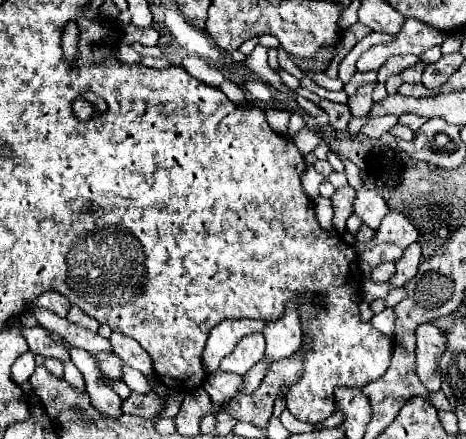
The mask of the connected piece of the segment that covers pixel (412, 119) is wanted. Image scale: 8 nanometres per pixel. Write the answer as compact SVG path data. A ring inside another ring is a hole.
M405 113L405 115L401 115L401 117L399 117L399 123L401 123L401 125L407 125L407 127L409 127L409 129L413 129L413 131L417 131L425 121L427 121L425 117L411 115L411 113Z

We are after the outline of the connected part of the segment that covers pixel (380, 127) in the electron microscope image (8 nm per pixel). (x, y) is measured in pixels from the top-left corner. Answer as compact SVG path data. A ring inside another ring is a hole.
M396 115L377 117L373 119L373 121L369 121L369 123L361 129L361 133L369 135L369 137L381 137L381 135L385 135L397 122L398 117Z

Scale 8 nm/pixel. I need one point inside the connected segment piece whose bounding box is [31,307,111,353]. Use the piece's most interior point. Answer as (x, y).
(75, 335)

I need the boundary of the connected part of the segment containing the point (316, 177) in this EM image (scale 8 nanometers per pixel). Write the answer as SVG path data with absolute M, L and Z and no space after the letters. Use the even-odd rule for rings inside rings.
M311 165L305 169L305 193L311 197L311 199L317 199L319 197L319 185L325 181L323 175L319 175Z

